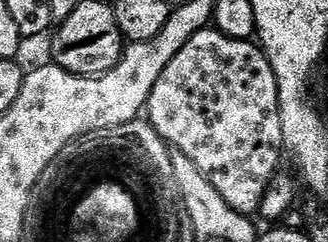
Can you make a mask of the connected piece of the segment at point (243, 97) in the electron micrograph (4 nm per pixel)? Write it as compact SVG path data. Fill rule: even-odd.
M215 28L195 32L179 51L179 56L163 68L163 76L155 80L147 107L147 121L155 132L173 150L183 152L203 176L240 214L256 215L261 201L274 178L278 177L277 165L283 158L283 128L279 124L279 100L277 81L267 56L256 41L235 40L223 36Z

